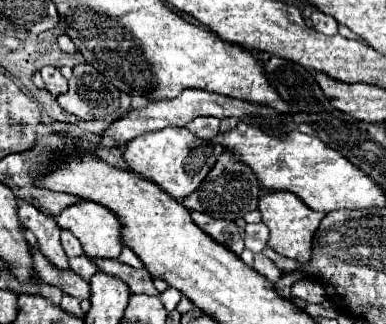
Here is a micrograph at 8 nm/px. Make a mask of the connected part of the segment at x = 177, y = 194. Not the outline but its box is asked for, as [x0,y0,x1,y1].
[123,127,223,199]

